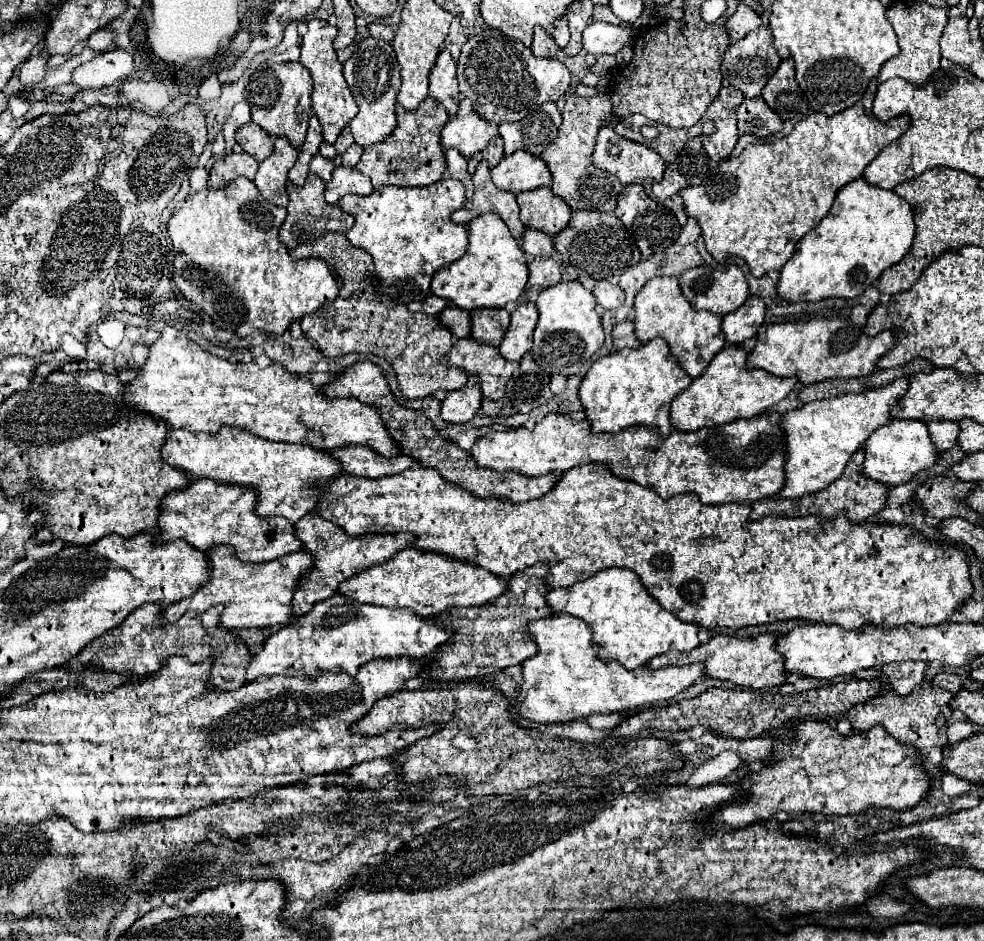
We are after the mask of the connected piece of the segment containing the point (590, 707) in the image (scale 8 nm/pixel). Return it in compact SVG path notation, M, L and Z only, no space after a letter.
M554 615L532 621L528 631L538 643L538 653L522 663L524 683L518 695L518 709L526 719L536 723L566 723L596 713L630 713L672 699L704 677L704 667L700 667L700 663L662 669L624 669L620 663L604 663L594 651L592 627L574 615Z

